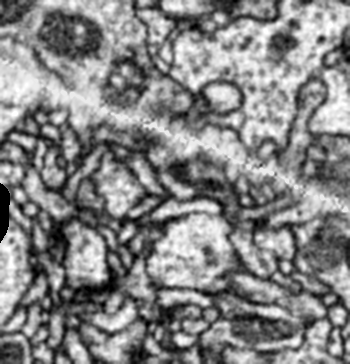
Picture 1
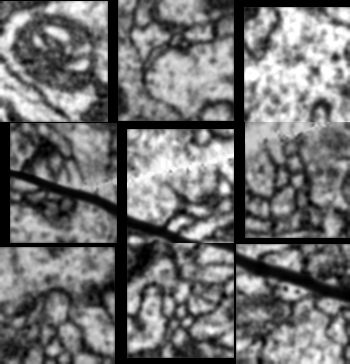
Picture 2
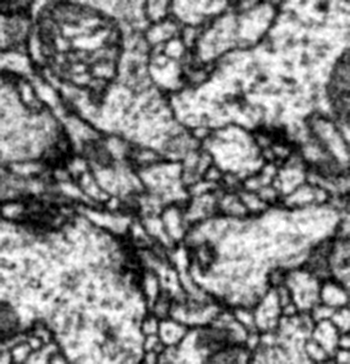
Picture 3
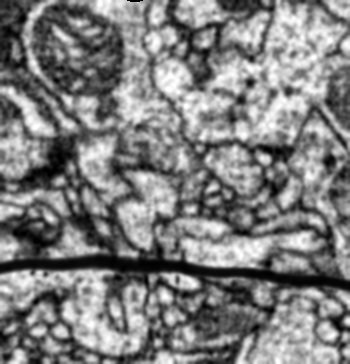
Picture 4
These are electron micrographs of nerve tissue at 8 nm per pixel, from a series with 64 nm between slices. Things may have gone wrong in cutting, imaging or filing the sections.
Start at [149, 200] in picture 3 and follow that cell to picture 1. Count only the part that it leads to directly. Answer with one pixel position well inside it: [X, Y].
[122, 192]

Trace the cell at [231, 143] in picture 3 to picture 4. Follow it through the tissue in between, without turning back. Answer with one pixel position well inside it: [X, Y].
[234, 165]

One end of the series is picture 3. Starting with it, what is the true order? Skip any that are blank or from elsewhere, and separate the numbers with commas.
3, 4, 2, 1

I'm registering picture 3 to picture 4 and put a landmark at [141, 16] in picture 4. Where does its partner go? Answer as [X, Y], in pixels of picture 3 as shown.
[138, 10]

